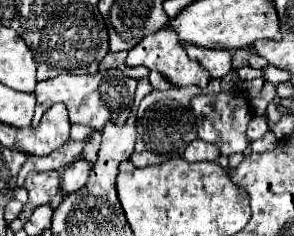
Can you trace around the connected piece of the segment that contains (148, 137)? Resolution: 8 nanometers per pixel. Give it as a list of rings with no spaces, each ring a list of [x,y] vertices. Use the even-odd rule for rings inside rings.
[[[197,86],[187,88],[169,88],[169,90],[153,90],[139,104],[137,112],[137,144],[131,154],[131,164],[135,168],[147,168],[165,162],[175,154],[183,154],[183,150],[197,138],[195,114],[191,110],[191,100],[203,94]]]

